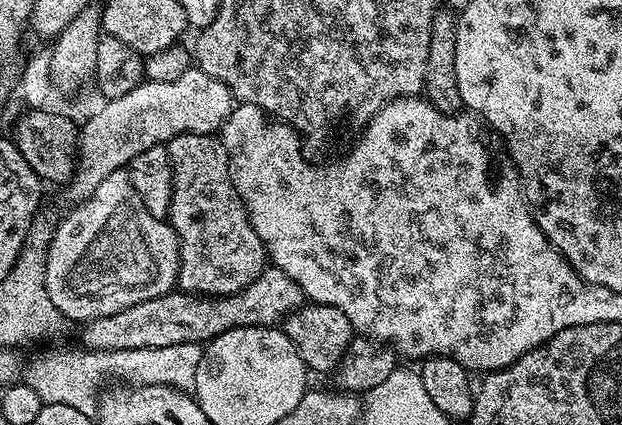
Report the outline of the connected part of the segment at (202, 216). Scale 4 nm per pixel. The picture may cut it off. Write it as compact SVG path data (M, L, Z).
M188 132L186 134L175 135L168 143L168 150L170 152L170 168L174 171L174 188L172 189L172 197L170 198L168 222L178 234L178 262L180 270L178 272L177 286L186 293L197 293L211 297L235 295L237 291L242 291L252 281L256 281L256 277L261 271L266 270L268 256L266 254L266 247L260 241L260 237L250 220L250 215L246 211L245 205L242 204L242 198L238 196L238 190L234 188L234 177L230 170L230 159L226 156L226 146L222 144L221 138L215 137L213 134Z

